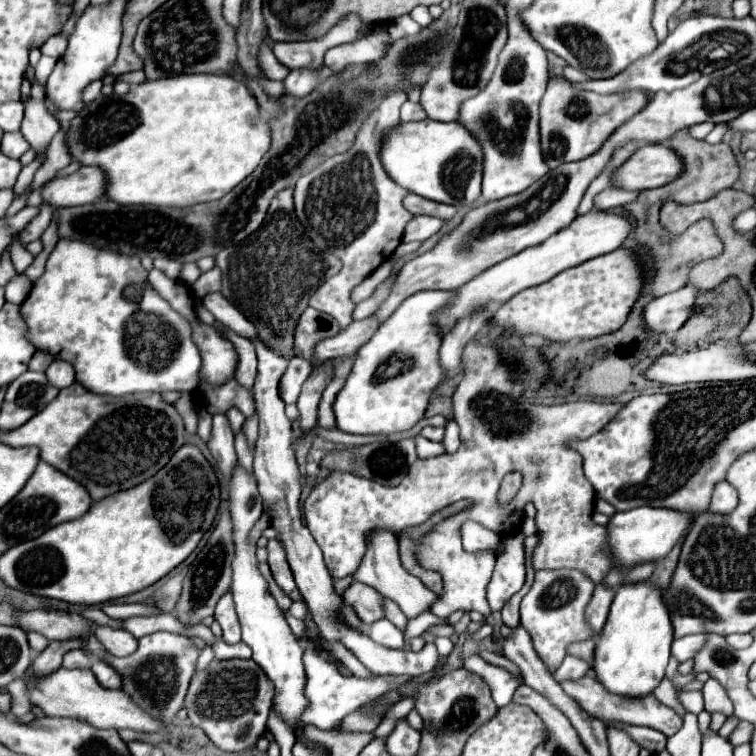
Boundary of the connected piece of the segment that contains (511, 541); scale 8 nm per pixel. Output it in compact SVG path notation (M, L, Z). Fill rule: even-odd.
M512 535L506 539L502 555L496 559L496 569L488 583L488 603L492 611L500 611L504 603L524 585L524 535Z

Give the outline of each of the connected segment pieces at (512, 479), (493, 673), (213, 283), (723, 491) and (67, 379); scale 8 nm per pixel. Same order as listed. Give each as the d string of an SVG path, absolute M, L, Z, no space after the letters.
M508 473L500 485L500 503L508 503L520 489L522 475L520 473Z
M472 655L466 663L464 663L466 669L472 669L474 673L478 673L488 685L490 685L490 691L492 691L492 699L498 707L504 707L512 701L512 695L516 691L516 687L520 685L520 681L516 677L512 677L508 671L500 669L500 667L494 667L490 663L486 663L482 657L478 655Z
M210 269L206 273L202 273L196 283L192 285L192 291L196 297L204 297L208 293L214 293L214 291L220 291L220 269Z
M724 479L720 483L716 483L714 487L714 495L712 495L712 503L710 503L710 509L712 513L730 513L734 507L738 505L738 493L736 489Z
M52 361L52 365L48 367L48 371L46 371L46 375L48 375L48 379L52 381L52 385L56 385L58 389L64 389L64 387L68 387L68 385L72 385L74 383L74 367L72 367L72 363L68 363L68 361Z

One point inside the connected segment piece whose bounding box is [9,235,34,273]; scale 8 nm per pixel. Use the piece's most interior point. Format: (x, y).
(21, 258)

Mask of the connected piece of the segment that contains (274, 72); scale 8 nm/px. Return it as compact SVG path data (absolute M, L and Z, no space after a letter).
M260 45L260 55L258 55L258 67L262 69L262 73L268 77L268 79L274 79L274 81L284 81L286 75L290 73L288 69L284 69L284 65L278 63L278 59L274 57L272 49L268 45Z

